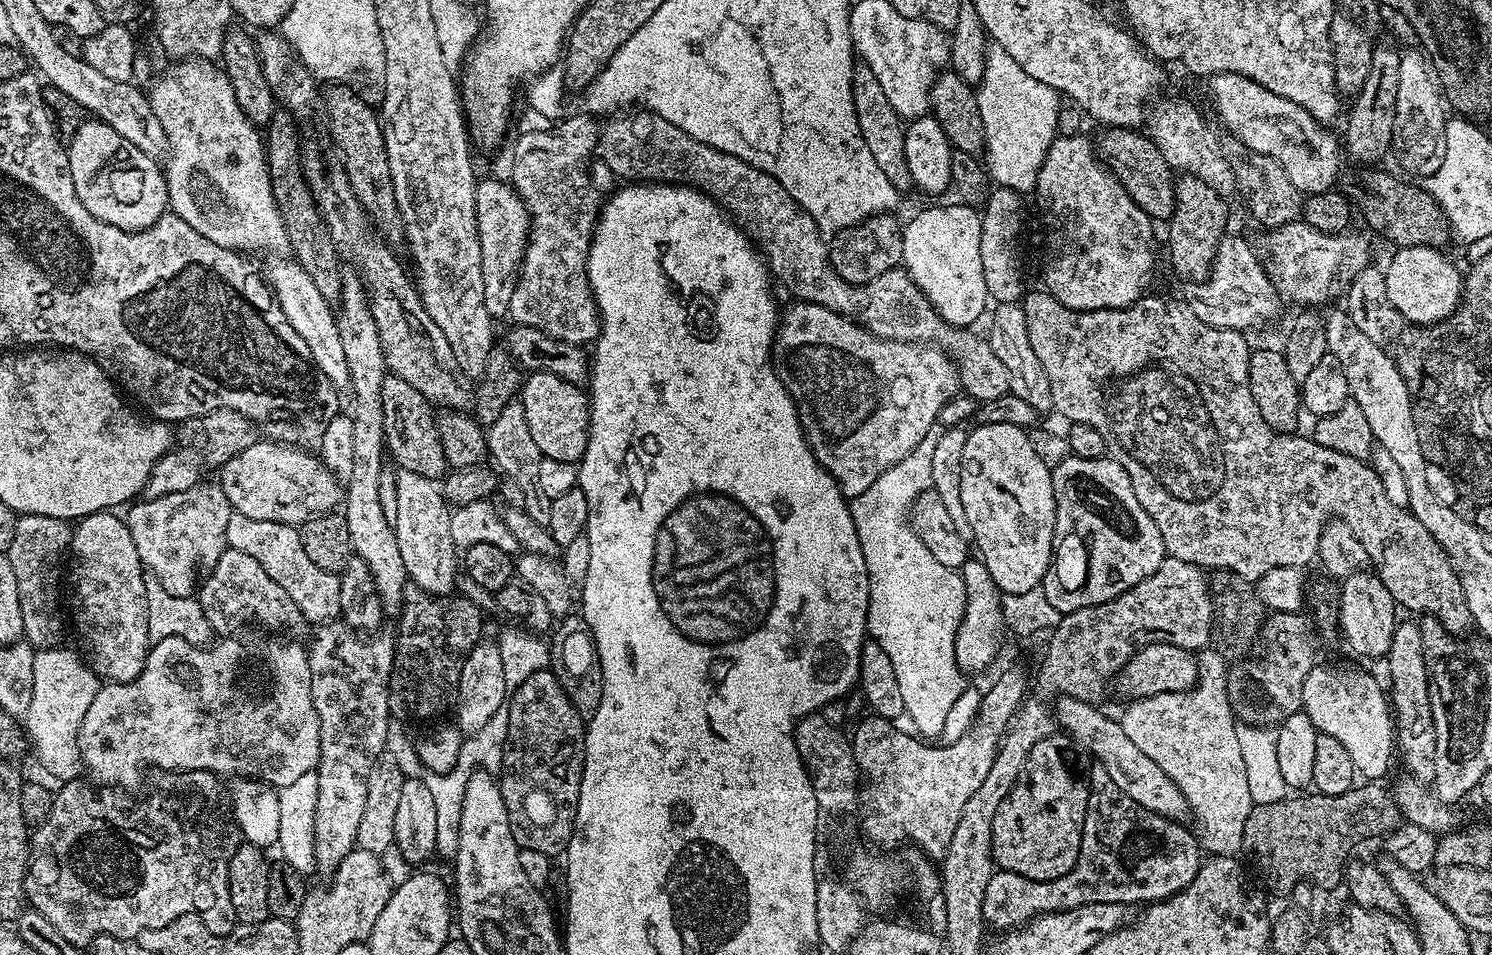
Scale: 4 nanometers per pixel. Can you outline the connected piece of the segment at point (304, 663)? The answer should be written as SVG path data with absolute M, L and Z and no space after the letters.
M177 636L162 638L155 641L148 649L146 666L142 670L142 674L138 674L138 678L125 684L108 682L98 688L93 702L81 720L80 732L77 734L83 767L97 785L119 786L124 790L133 790L132 788L136 788L140 784L140 775L147 768L156 767L164 772L215 772L221 778L263 780L265 784L271 784L273 788L279 790L290 786L290 782L302 778L302 774L316 771L320 761L320 727L318 726L318 714L314 710L314 702L310 694L310 662L305 645L291 644L288 640L268 640L264 644L264 640L260 636L248 636L245 640L224 639L228 640L218 641L219 639L217 639L207 646L201 646L186 642Z

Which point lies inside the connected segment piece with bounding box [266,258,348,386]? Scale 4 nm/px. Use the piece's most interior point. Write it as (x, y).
(314, 317)

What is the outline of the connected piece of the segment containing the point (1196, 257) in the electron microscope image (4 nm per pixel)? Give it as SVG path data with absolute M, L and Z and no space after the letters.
M1180 174L1176 176L1176 210L1172 213L1172 219L1167 221L1168 228L1168 256L1172 259L1172 268L1182 279L1199 282L1208 278L1212 270L1212 263L1216 257L1216 247L1220 239L1226 234L1224 228L1228 224L1228 203L1229 201L1218 195L1213 188L1206 186L1196 176Z

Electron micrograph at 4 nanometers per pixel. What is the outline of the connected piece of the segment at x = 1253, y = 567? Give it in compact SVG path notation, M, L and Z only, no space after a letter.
M1046 290L1040 292L1030 291L1023 297L1022 307L1026 314L1026 326L1030 334L1030 346L1034 346L1034 354L1038 362L1042 362L1042 370L1046 370L1046 378L1050 382L1050 394L1052 395L1052 408L1060 416L1065 416L1065 421L1073 424L1089 424L1106 438L1108 456L1130 474L1130 482L1134 482L1134 494L1138 494L1138 502L1142 502L1142 510L1154 518L1154 526L1158 526L1158 534L1162 534L1165 553L1182 562L1196 564L1205 570L1227 570L1238 574L1243 580L1255 582L1266 574L1266 570L1274 570L1278 566L1294 566L1304 568L1308 563L1315 561L1318 556L1318 544L1322 538L1322 530L1328 525L1329 520L1339 518L1354 530L1358 542L1366 546L1371 567L1377 576L1390 590L1390 594L1396 600L1401 609L1409 608L1412 612L1436 616L1438 622L1451 632L1453 636L1460 638L1467 628L1473 627L1470 606L1466 606L1466 594L1462 594L1462 582L1458 582L1456 571L1452 569L1452 563L1448 561L1448 555L1434 542L1434 534L1414 518L1414 514L1407 507L1400 507L1390 502L1386 495L1385 487L1371 463L1359 460L1346 454L1338 454L1338 450L1330 450L1326 446L1317 444L1307 435L1284 434L1275 432L1258 414L1258 406L1254 406L1254 394L1250 394L1250 358L1252 352L1248 348L1247 335L1244 332L1235 332L1229 328L1210 326L1194 314L1194 310L1183 299L1163 300L1160 296L1141 295L1140 299L1127 308L1099 308L1083 312L1062 306Z

